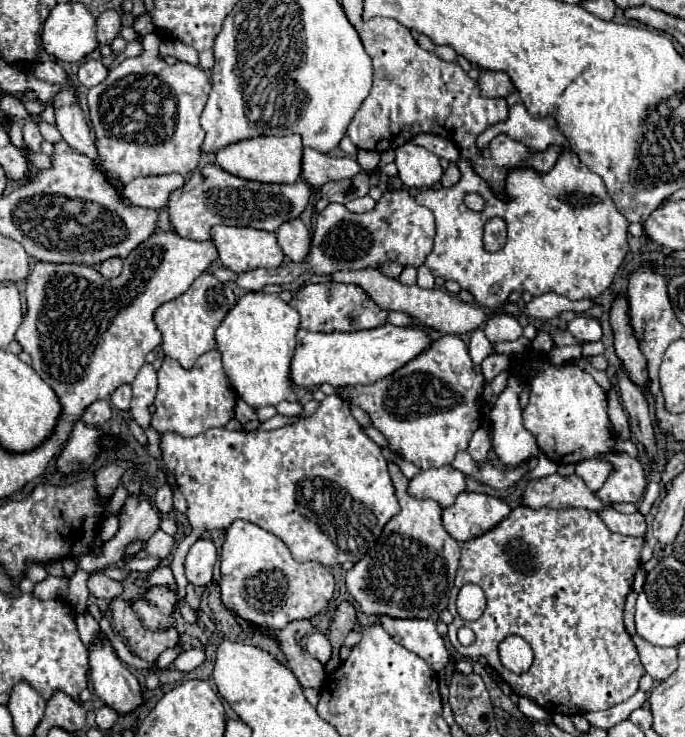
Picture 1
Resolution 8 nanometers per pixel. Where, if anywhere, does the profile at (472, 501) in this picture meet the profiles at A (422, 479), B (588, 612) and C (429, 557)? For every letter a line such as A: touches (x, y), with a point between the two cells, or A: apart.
A: touches (455, 499)
B: touches (488, 529)
C: touches (445, 528)

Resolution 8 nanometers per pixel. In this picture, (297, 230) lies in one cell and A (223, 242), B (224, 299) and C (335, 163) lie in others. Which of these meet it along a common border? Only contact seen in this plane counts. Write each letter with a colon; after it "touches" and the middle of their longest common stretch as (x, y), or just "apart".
A: touches (280, 247)
B: apart
C: apart

